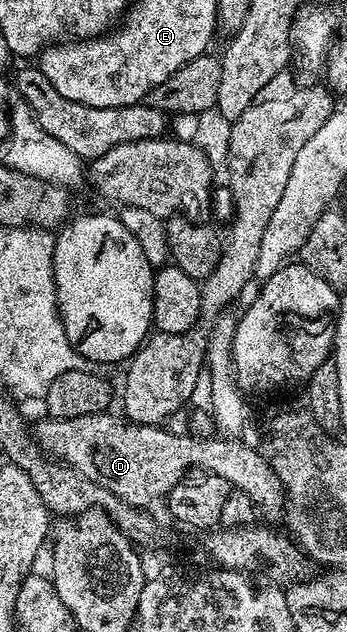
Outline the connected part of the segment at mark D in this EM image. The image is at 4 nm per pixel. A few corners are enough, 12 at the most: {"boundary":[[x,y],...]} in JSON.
{"boundary":[[121,413],[42,416],[51,458],[133,506],[188,468],[281,519],[269,457],[237,437],[192,438]]}

